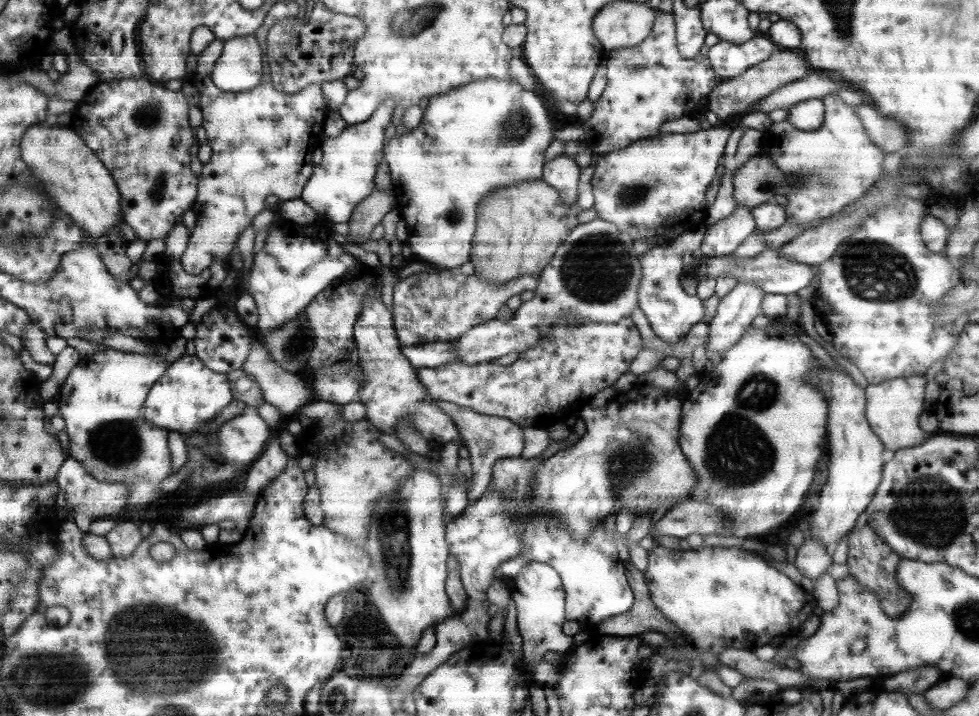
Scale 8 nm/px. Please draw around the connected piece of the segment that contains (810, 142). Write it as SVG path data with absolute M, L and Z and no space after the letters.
M828 95L823 98L825 119L822 126L814 132L803 132L801 129L784 122L773 123L768 131L763 132L761 154L777 164L785 176L794 176L795 187L787 194L788 203L783 206L786 213L786 223L811 224L837 216L846 206L862 199L875 183L881 178L886 153L878 145L872 144L863 125L863 120L857 115L855 108L846 104L841 98Z

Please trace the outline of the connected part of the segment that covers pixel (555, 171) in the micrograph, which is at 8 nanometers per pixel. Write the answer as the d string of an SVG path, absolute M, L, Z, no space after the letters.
M561 154L544 164L544 176L541 178L561 194L561 200L571 205L578 196L578 178L580 166Z

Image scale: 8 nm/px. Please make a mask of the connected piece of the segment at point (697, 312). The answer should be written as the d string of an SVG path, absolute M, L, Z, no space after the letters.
M707 225L698 227L694 231L686 231L676 241L668 246L652 248L640 255L643 278L640 281L639 307L647 316L653 331L658 338L674 344L682 340L694 324L698 324L704 317L704 305L696 294L688 294L681 286L681 277L685 273L682 265L682 256L688 252L699 249L706 232Z

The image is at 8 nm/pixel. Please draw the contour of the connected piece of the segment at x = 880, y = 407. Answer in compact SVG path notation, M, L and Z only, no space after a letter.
M912 375L904 378L893 378L880 384L867 386L867 417L876 436L887 445L888 450L920 446L933 433L920 428L920 415L924 412L924 390L927 379L923 375Z

